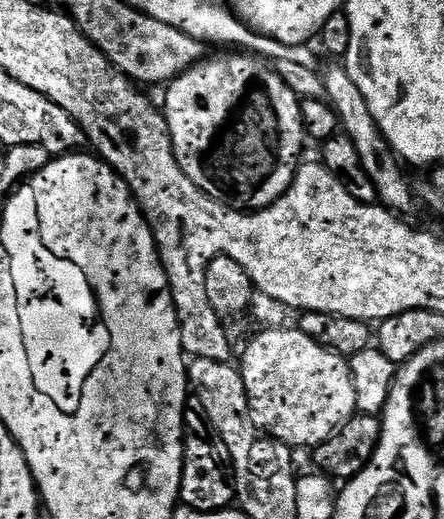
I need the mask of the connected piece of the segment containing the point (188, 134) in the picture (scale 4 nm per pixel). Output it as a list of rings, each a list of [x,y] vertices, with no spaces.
[[[252,53],[229,54],[233,55],[217,55],[214,59],[206,57],[196,67],[189,68],[168,84],[164,88],[163,114],[165,123],[169,127],[169,136],[173,142],[173,152],[179,161],[179,169],[183,169],[183,173],[187,173],[187,177],[191,177],[191,181],[203,194],[210,195],[216,203],[222,203],[224,207],[233,207],[236,211],[262,211],[263,208],[279,201],[279,197],[292,185],[293,178],[297,175],[299,160],[302,158],[302,156],[300,157],[301,146],[307,143],[305,126],[301,120],[301,100],[297,98],[295,92],[287,89],[287,85],[279,77],[277,70],[270,66],[266,60]]]

